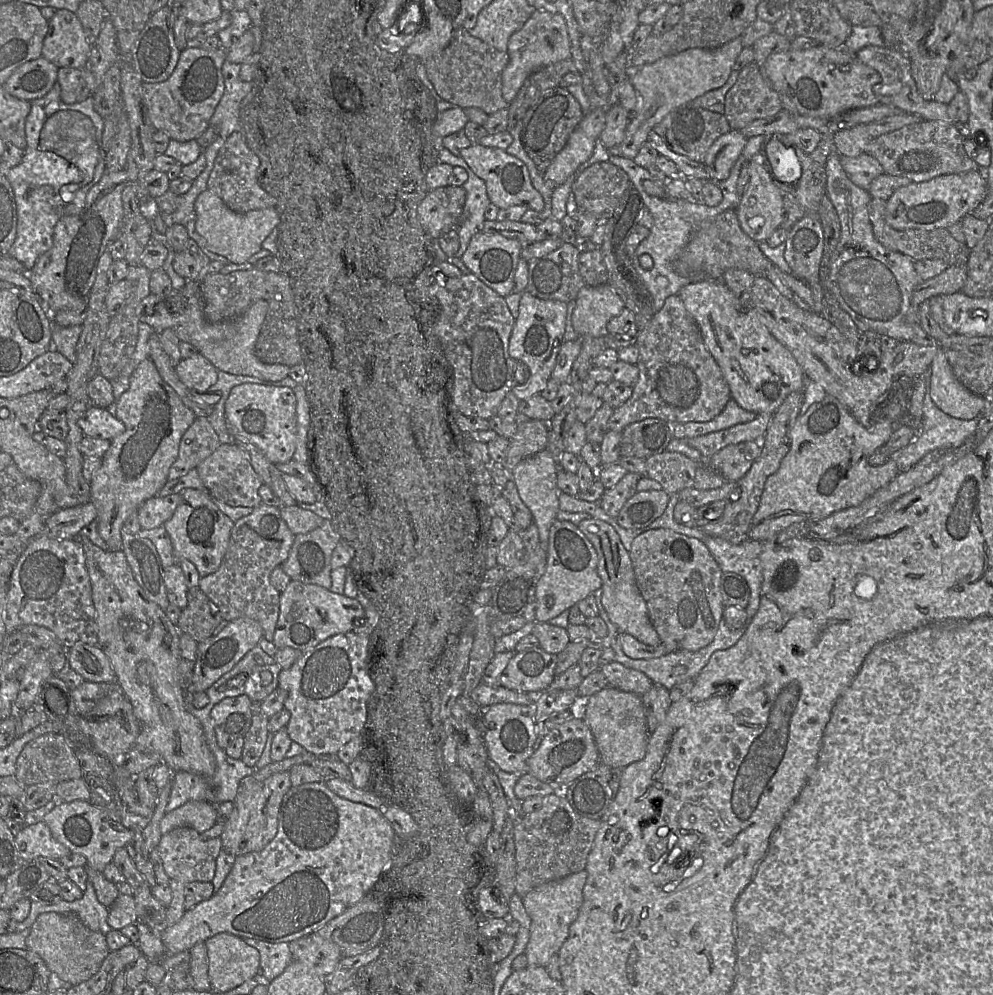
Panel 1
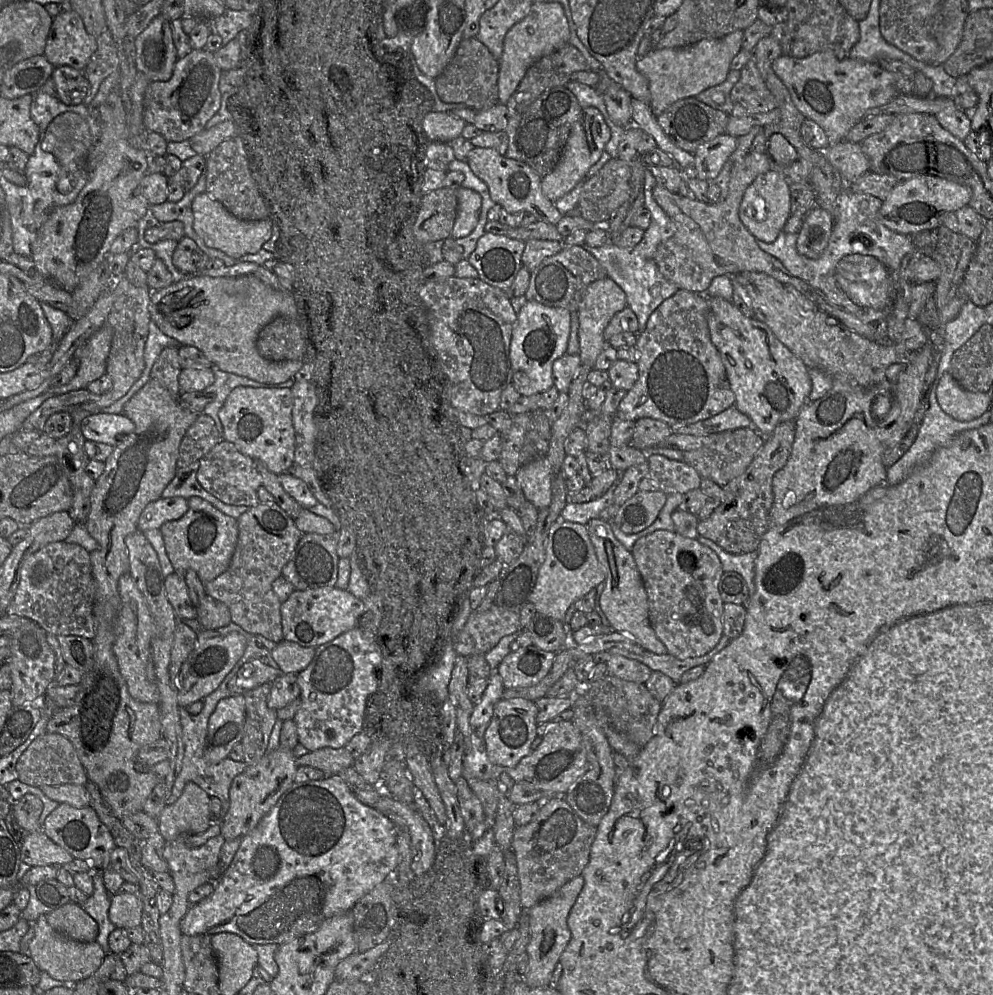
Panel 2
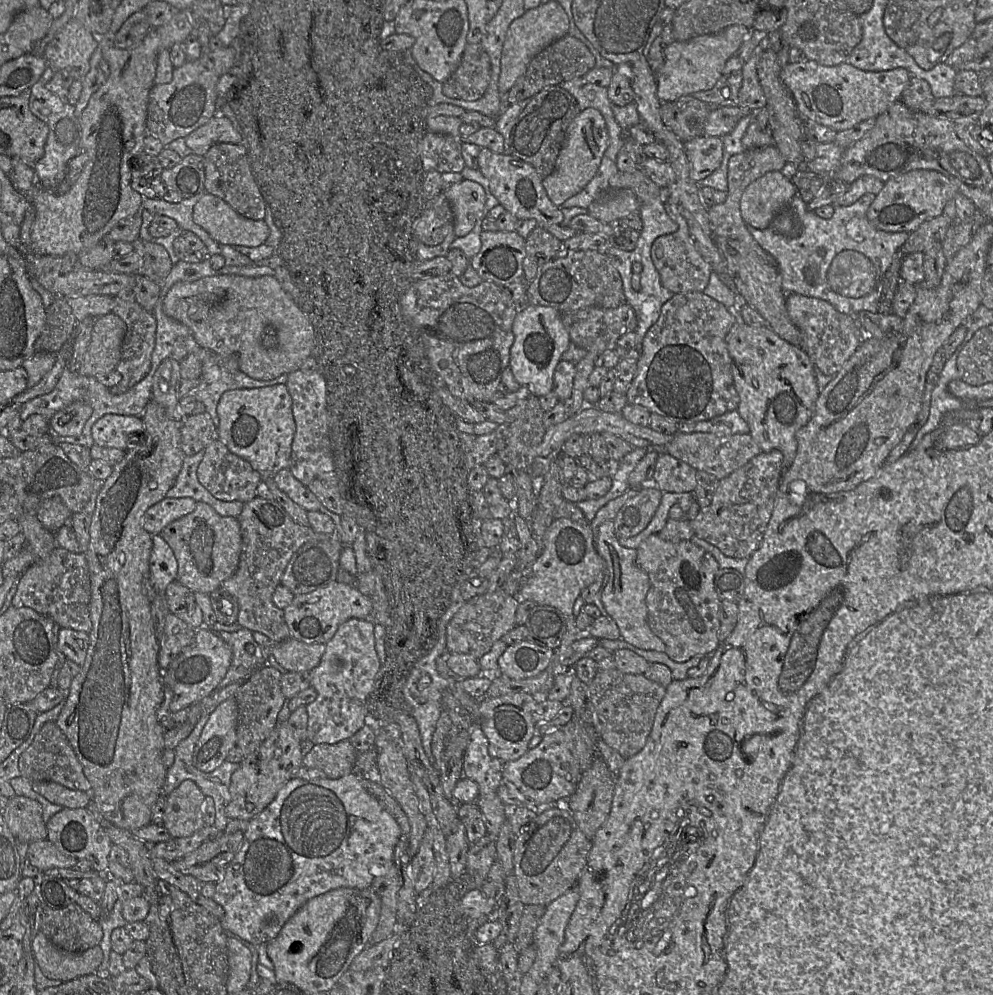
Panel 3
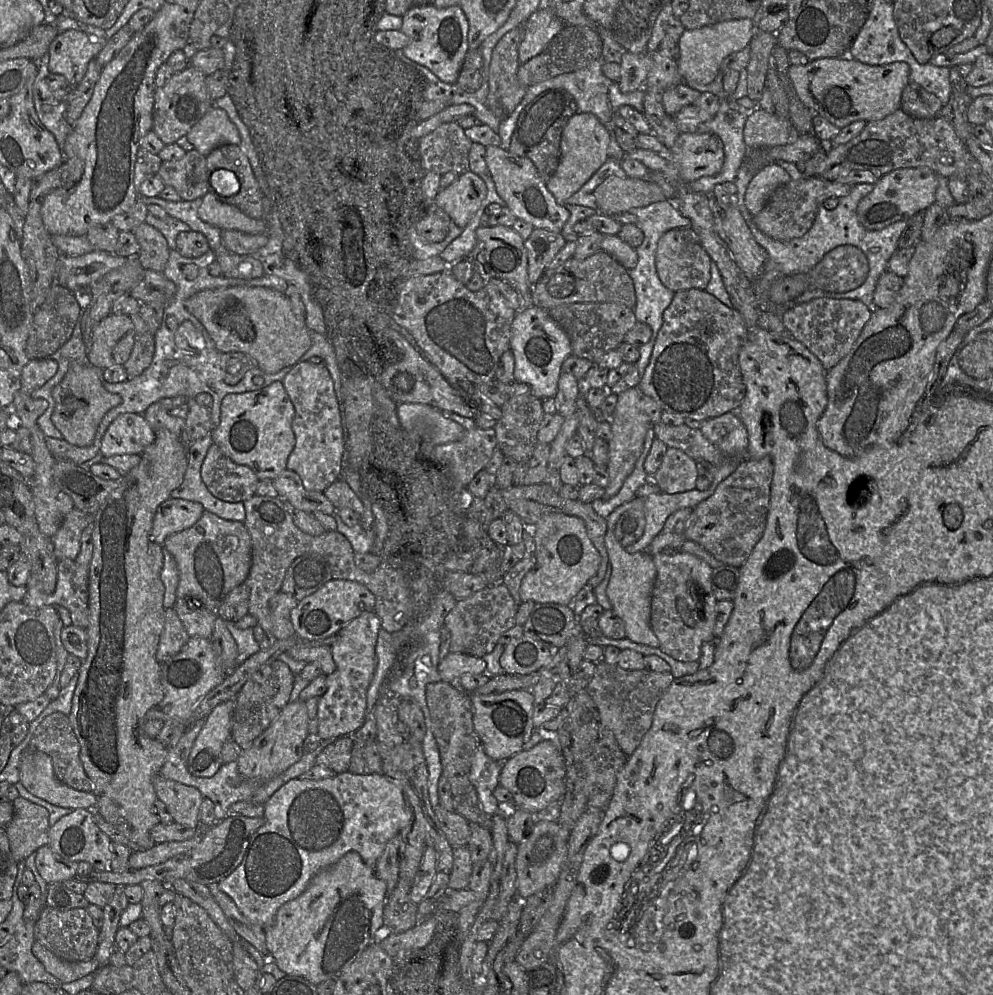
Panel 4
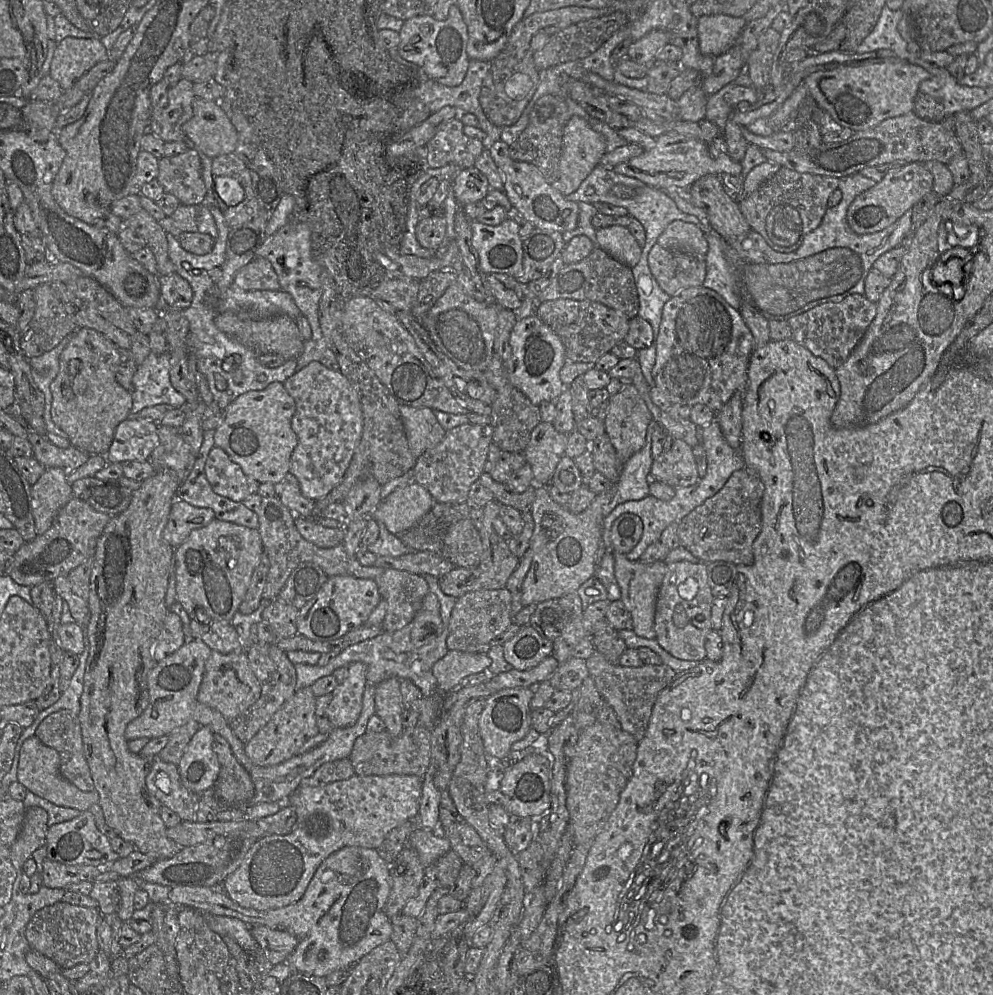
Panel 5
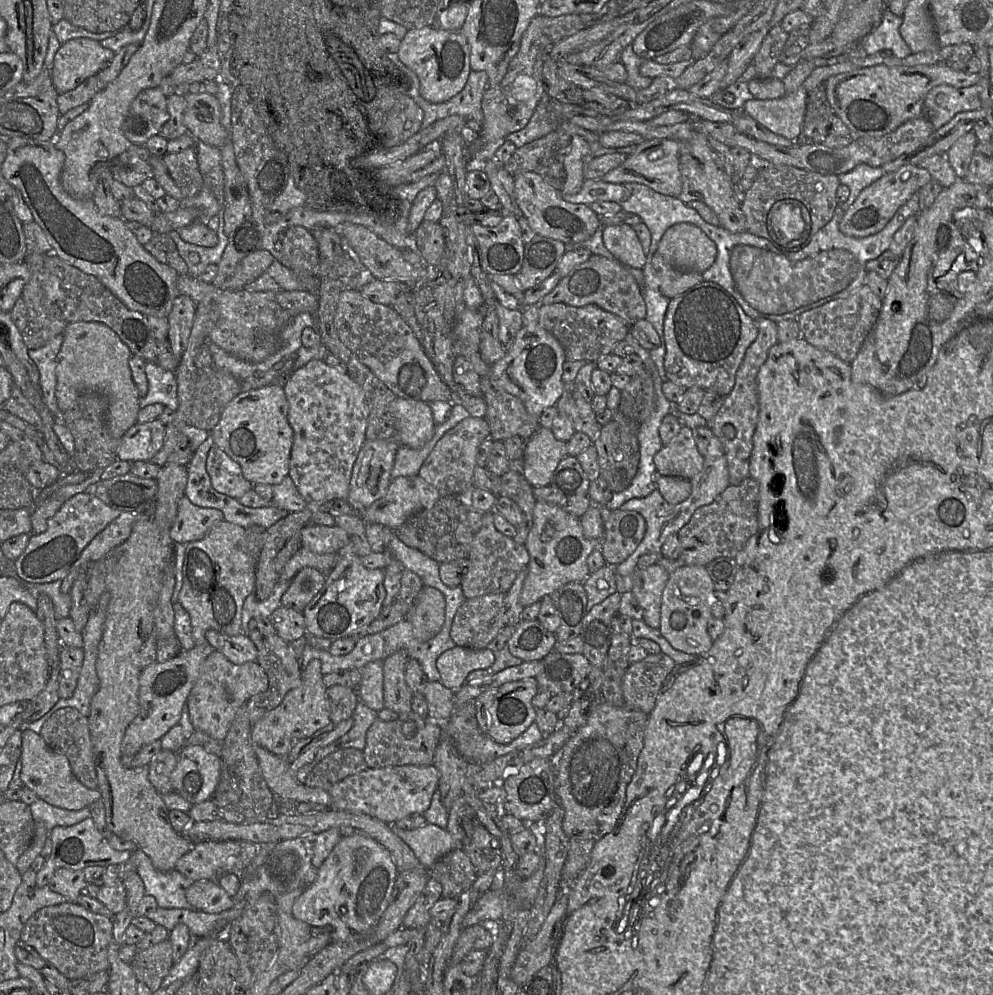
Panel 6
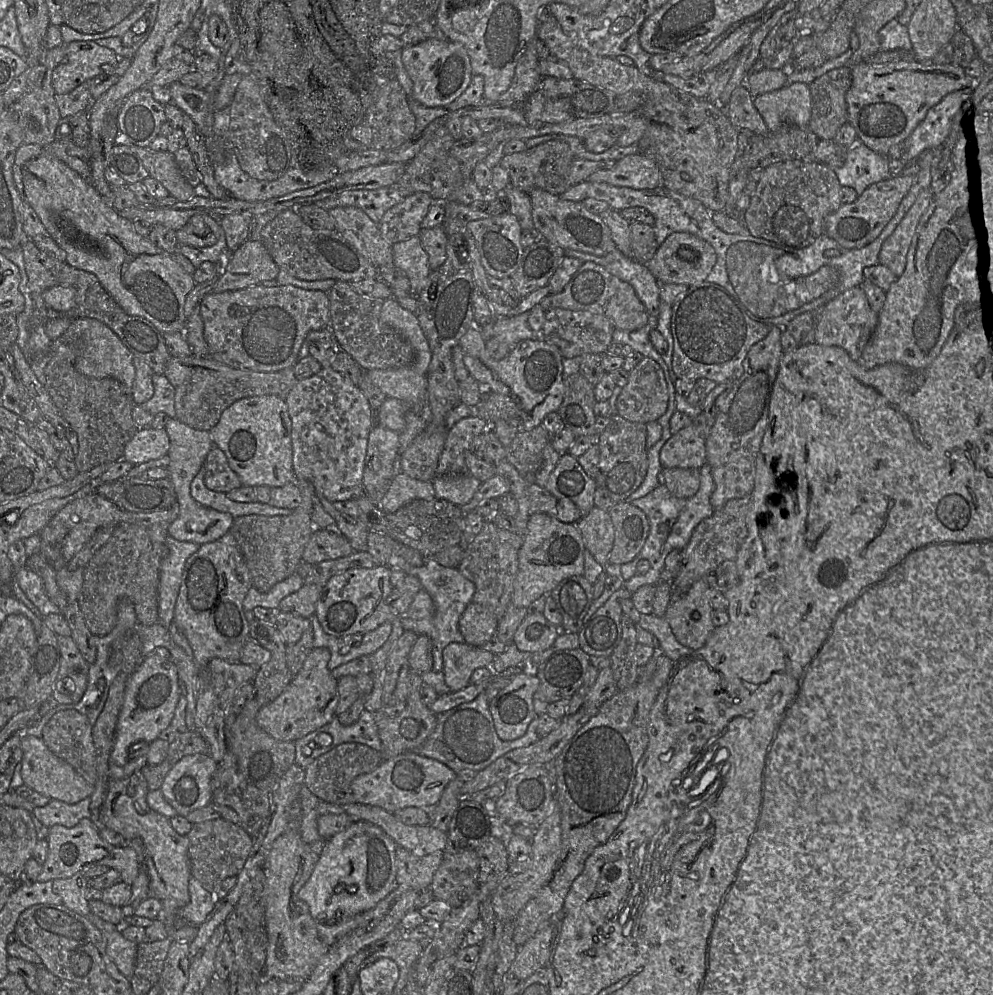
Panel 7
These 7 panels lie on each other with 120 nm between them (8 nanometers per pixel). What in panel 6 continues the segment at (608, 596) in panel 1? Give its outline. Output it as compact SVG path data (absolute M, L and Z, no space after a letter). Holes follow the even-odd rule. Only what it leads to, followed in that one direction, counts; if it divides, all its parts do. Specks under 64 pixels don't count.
M655 563L645 568L636 568L632 574L631 592L643 610L643 621L651 628L659 629L662 593L669 573Z

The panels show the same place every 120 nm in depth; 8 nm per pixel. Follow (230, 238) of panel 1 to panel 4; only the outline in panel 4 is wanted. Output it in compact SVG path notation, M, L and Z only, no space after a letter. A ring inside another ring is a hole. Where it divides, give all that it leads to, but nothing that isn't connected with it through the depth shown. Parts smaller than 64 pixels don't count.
M211 192L202 197L198 208L200 219L221 230L237 230L246 234L266 233L264 219L253 219L241 212L237 207L218 200Z

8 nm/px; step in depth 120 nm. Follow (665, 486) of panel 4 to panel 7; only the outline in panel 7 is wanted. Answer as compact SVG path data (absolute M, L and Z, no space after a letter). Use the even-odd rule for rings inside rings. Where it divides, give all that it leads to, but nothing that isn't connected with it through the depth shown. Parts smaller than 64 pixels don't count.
M688 425L672 435L660 450L663 468L696 468L706 463L705 439Z

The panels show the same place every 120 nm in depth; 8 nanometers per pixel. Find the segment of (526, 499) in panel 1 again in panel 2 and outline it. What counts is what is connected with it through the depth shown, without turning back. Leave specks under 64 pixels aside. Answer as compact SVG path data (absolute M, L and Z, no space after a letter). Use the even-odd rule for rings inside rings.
M547 456L522 466L515 476L525 498L538 510L551 504L552 468Z

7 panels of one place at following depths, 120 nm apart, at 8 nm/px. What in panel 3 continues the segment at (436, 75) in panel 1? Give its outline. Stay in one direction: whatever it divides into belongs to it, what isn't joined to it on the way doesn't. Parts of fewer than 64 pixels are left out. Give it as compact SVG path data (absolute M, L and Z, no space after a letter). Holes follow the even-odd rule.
M467 43L460 62L451 76L442 83L442 92L450 98L474 101L485 93L491 79L491 62L482 43Z

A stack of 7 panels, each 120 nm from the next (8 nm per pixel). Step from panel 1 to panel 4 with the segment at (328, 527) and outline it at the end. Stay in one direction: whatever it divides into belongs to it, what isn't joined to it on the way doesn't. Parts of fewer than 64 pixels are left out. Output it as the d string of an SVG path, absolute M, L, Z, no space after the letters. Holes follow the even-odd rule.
M304 554L293 561L281 587L297 601L312 595L332 579L327 560L319 554Z

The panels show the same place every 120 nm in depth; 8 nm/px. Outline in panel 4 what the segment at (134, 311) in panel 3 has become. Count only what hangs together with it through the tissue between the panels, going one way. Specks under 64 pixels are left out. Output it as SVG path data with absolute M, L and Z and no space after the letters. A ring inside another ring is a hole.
M140 314L129 316L134 328L134 344L128 360L123 364L128 379L133 379L149 367L155 351L155 337Z

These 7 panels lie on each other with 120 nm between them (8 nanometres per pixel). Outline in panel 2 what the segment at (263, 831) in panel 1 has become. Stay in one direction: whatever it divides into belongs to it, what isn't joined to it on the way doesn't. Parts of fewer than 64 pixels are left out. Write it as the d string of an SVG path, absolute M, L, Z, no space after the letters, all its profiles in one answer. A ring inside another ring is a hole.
M278 748L266 752L256 763L248 765L232 781L229 809L221 821L221 835L225 840L242 838L274 807L283 793L294 783L298 765L292 750Z

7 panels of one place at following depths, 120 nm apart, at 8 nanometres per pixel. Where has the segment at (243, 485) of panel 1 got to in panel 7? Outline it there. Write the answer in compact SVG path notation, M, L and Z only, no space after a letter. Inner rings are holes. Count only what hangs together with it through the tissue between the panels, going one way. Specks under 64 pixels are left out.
M213 447L204 462L204 482L207 488L228 493L242 486L238 475L230 468L225 453Z

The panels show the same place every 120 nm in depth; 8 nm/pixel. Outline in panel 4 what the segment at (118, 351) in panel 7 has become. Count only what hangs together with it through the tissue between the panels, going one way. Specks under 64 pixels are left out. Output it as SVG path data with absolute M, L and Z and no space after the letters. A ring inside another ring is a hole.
M72 362L62 381L52 390L55 402L52 424L62 434L62 439L72 445L91 445L105 414L122 401L118 394L110 393L104 388L103 370L90 363Z

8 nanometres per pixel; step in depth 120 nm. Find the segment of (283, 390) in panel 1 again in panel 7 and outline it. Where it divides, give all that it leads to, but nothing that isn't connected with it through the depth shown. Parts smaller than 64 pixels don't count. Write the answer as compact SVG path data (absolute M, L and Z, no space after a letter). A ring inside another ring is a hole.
M273 395L254 396L237 400L221 415L216 426L209 430L214 447L221 449L230 468L238 475L243 486L268 485L282 487L295 482L293 468L292 421L286 400Z

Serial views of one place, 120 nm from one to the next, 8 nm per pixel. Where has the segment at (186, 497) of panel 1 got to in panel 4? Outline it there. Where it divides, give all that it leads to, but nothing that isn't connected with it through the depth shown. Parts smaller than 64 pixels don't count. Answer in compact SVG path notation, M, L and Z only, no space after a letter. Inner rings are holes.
M207 510L190 528L169 535L163 547L177 564L176 598L196 598L216 615L228 594L244 583L251 568L251 537L243 522L222 519Z

